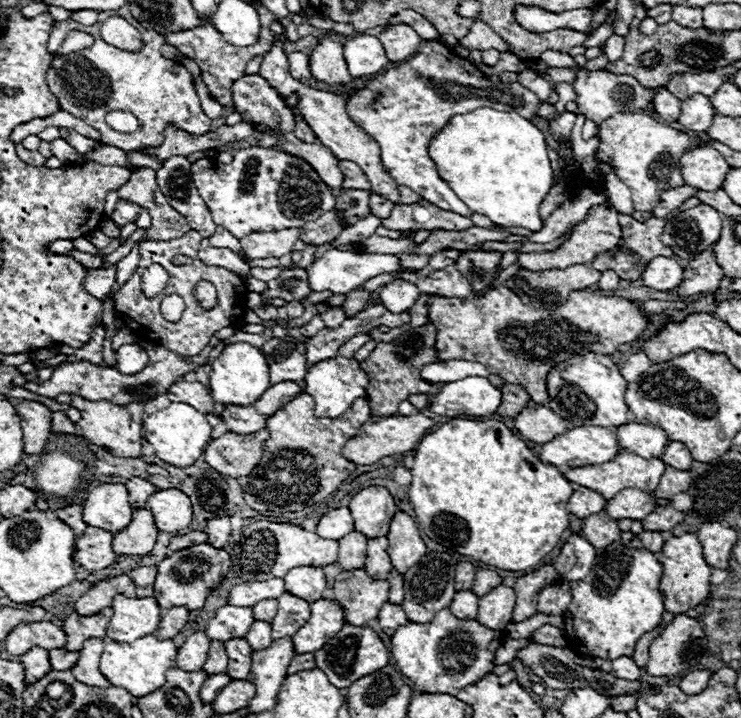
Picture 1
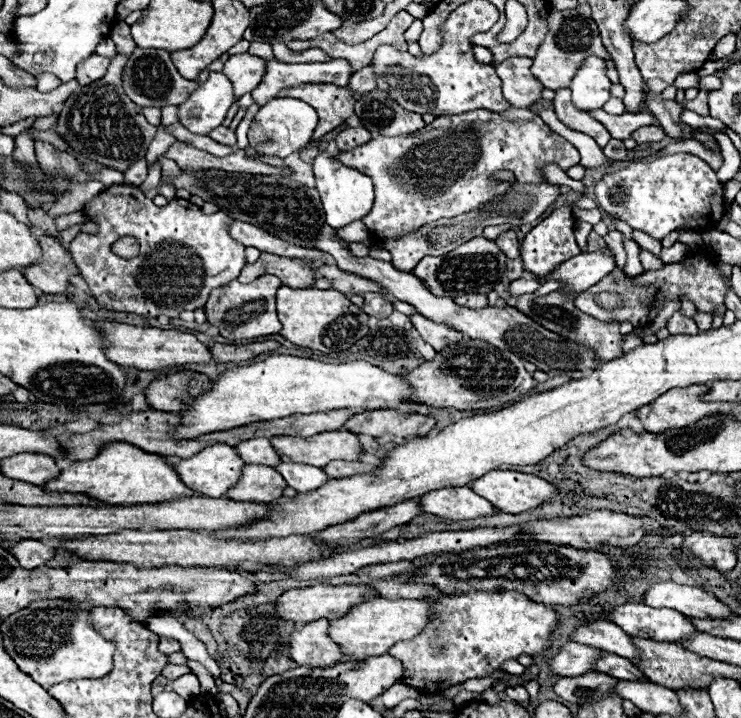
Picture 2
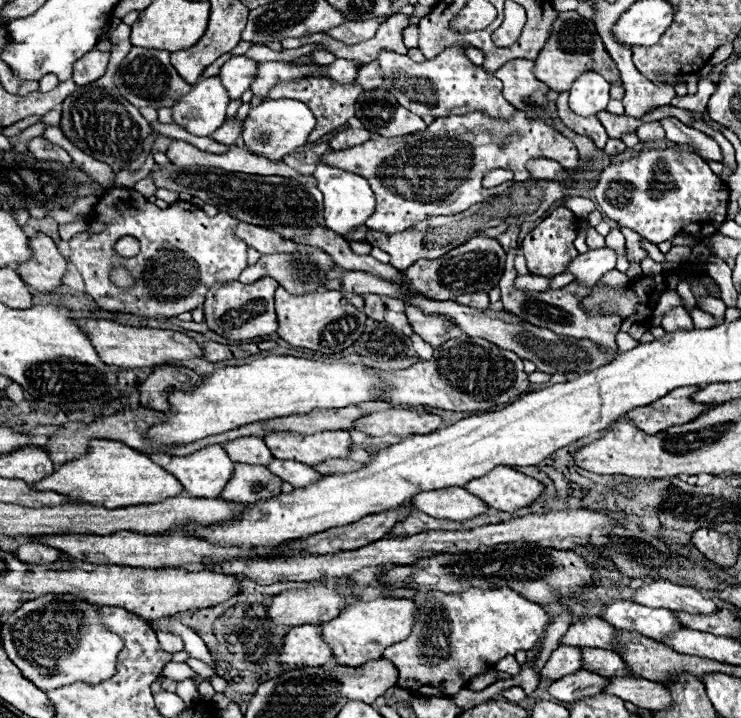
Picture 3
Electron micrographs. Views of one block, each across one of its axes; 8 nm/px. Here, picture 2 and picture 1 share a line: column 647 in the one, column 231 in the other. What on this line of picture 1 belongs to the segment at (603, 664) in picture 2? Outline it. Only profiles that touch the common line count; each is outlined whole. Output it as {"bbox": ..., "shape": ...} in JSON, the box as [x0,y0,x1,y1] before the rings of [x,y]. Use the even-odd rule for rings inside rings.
{"bbox":[200,672,232,702],"shape":[[[226,672],[208,676],[208,680],[204,682],[204,686],[202,686],[202,690],[200,690],[202,700],[204,700],[204,702],[212,702],[212,700],[220,694],[220,690],[222,690],[226,684],[230,684],[230,682],[232,682],[232,678],[230,678]]]}

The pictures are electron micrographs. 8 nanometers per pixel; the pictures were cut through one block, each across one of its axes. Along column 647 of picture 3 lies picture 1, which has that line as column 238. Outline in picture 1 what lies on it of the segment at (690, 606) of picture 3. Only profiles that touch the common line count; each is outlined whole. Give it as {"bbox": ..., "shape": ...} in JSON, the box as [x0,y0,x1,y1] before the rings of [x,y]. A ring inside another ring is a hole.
{"bbox":[228,578,284,606],"shape":[[[272,578],[264,582],[242,582],[232,588],[228,604],[232,606],[254,606],[260,600],[268,598],[280,598],[284,594],[284,578]]]}

